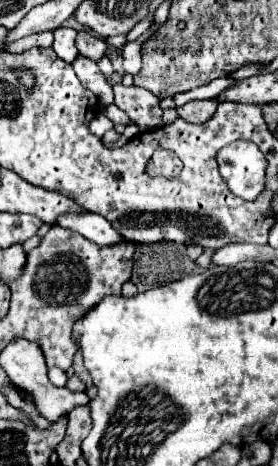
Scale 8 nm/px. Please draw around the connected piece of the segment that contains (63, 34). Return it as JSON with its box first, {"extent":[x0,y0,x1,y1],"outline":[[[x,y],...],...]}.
{"extent":[52,28,80,64],"outline":[[[58,28],[58,30],[54,30],[54,44],[52,44],[52,48],[58,54],[58,58],[62,58],[68,64],[72,64],[80,56],[74,40],[76,40],[76,30],[72,30],[72,28]]]}

